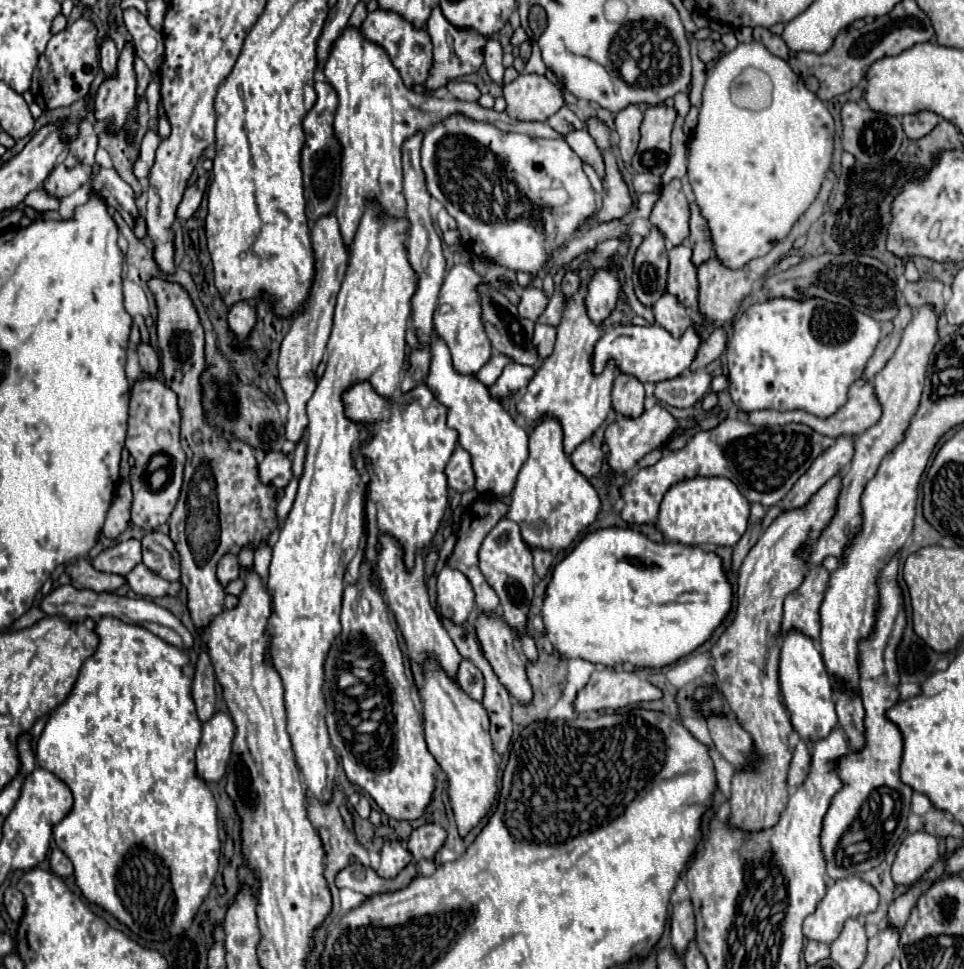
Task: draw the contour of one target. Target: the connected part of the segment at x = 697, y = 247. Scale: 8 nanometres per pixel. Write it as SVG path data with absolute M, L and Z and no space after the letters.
M696 203L690 205L692 217L690 217L690 237L688 243L692 247L692 263L698 267L700 263L704 263L706 259L710 259L714 255L712 251L712 237L710 237L710 229L708 229L708 221L702 217L700 207Z

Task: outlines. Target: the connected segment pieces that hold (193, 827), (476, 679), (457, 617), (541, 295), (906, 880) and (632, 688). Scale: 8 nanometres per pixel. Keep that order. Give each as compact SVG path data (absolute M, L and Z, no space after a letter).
M102 617L96 621L94 627L100 643L96 647L96 653L82 665L80 677L70 693L70 697L58 707L60 721L48 721L42 735L40 735L40 747L38 747L38 765L50 773L54 773L62 783L66 783L74 795L74 807L72 811L54 827L54 841L56 845L66 853L66 857L74 865L74 877L76 885L80 887L82 895L94 903L110 911L120 923L124 923L132 933L136 933L142 939L148 941L164 941L168 937L180 935L184 929L190 927L200 903L210 891L210 885L218 871L218 855L220 855L220 841L218 841L218 827L216 827L216 803L206 783L202 783L196 777L194 771L194 751L200 743L202 723L196 715L196 707L192 701L192 679L186 677L184 669L190 665L190 657L150 633L148 629L140 625L128 625L116 617Z
M462 659L462 661L460 661L456 679L458 679L460 687L462 687L472 699L482 701L482 695L484 695L484 677L482 677L480 669L476 669L468 659Z
M444 565L442 571L438 573L436 587L438 587L438 603L442 607L444 617L456 621L458 625L466 623L474 607L474 591L468 577L464 577L464 573L460 573L458 569Z
M526 287L520 293L520 303L518 303L518 311L522 317L528 317L532 321L538 319L538 315L546 309L550 297L544 293L544 289L536 289L536 287Z
M910 833L894 859L892 879L896 885L914 885L938 861L938 839L930 833Z
M610 667L594 671L588 685L578 693L574 709L580 713L592 713L600 709L622 709L632 703L656 701L662 691L646 679L636 677L636 673L614 671Z

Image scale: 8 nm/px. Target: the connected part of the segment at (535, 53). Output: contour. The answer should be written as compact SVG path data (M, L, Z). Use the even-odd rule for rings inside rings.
M532 38L532 54L527 61L522 73L537 73L539 75L544 75L547 71L547 67L544 64L541 51L537 44L537 39Z

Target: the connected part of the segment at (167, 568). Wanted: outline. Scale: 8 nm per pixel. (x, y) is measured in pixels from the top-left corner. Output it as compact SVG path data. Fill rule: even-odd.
M150 531L140 543L144 565L168 581L180 581L180 555L166 533Z

